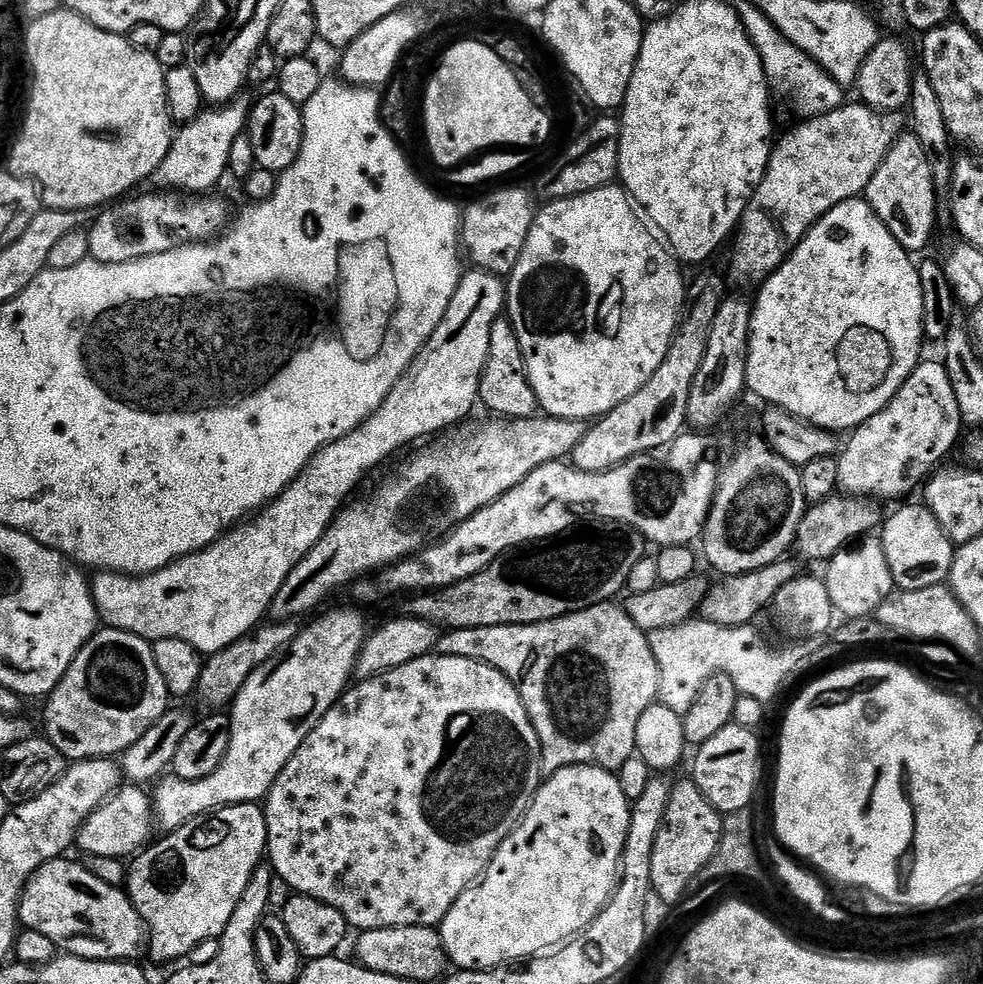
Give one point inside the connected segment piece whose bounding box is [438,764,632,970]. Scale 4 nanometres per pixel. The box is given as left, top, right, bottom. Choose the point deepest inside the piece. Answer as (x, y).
(544, 875)

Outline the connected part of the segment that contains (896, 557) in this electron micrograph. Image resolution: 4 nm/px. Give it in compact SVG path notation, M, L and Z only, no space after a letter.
M923 503L908 504L900 508L882 524L882 539L888 565L897 589L922 590L943 584L951 577L954 545L942 530L938 518Z

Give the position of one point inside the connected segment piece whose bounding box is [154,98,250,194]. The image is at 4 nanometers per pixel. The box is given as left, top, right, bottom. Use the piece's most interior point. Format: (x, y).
(200, 150)

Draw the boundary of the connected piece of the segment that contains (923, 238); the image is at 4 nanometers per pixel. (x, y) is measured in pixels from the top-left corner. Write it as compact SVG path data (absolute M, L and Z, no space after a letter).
M904 134L888 151L874 178L870 178L866 199L896 241L908 253L917 254L931 242L932 231L936 228L936 195L938 189L922 142L914 134Z

